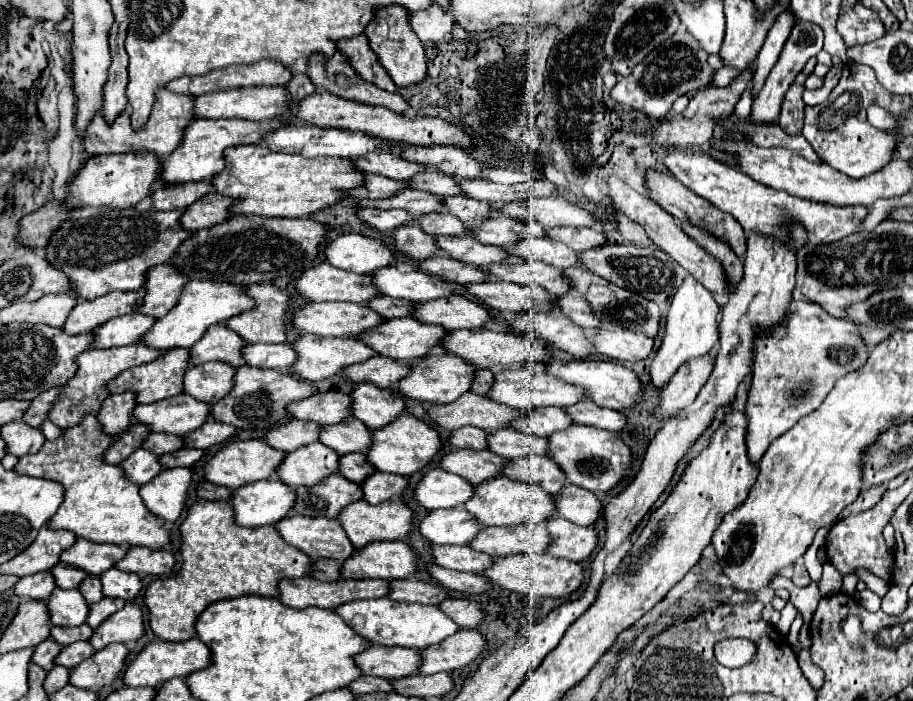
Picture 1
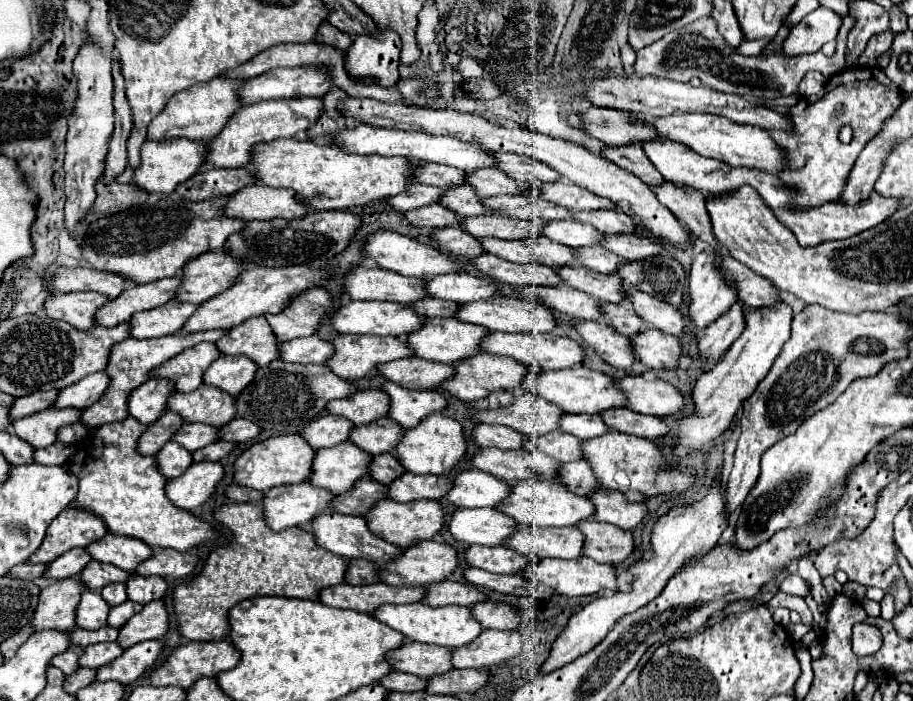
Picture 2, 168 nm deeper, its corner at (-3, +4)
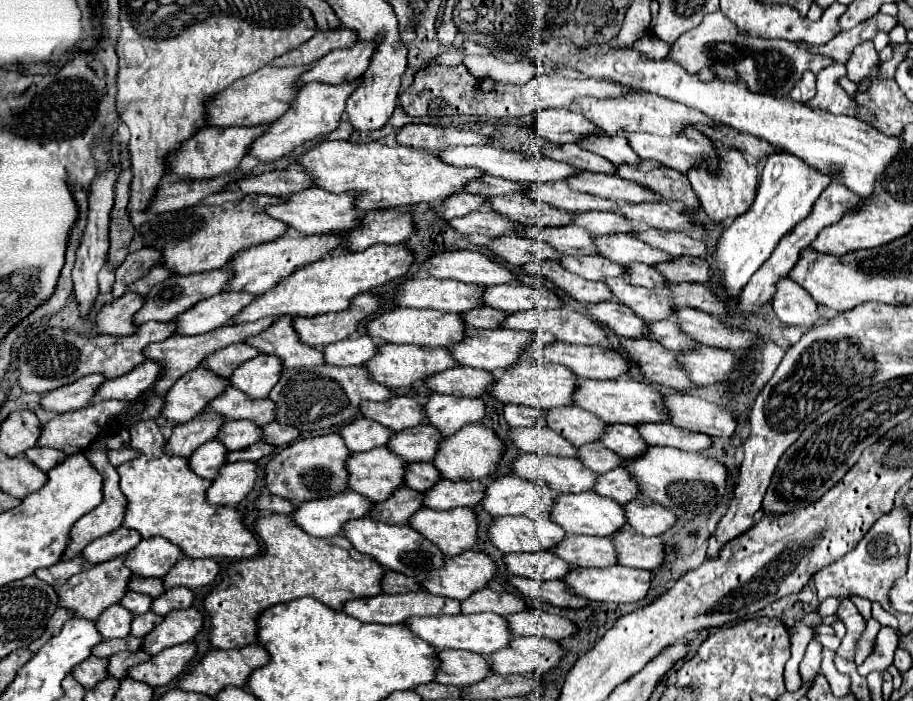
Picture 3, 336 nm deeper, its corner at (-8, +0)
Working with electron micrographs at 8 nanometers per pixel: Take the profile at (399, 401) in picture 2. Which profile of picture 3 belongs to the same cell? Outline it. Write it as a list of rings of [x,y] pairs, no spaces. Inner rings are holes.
[[[434,393],[426,407],[428,423],[438,427],[444,437],[460,431],[460,427],[470,423],[480,423],[486,415],[486,405],[482,399],[454,397],[454,395],[438,395]]]

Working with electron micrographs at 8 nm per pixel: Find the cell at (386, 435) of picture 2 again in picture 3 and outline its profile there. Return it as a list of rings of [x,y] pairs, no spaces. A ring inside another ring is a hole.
[[[426,423],[396,433],[396,437],[390,439],[388,447],[408,463],[432,461],[434,455],[438,453],[442,439],[444,437],[438,433],[438,429]]]

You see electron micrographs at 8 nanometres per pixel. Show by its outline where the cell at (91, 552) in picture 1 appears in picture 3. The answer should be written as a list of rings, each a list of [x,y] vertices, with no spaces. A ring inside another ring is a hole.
[[[164,537],[142,539],[128,555],[126,565],[140,577],[164,577],[184,553]]]

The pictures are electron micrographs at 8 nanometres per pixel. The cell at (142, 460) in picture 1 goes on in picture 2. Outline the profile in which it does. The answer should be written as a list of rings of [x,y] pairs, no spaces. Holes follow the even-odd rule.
[[[173,441],[163,445],[163,449],[159,449],[159,453],[153,457],[155,457],[155,465],[157,465],[159,473],[163,473],[163,477],[167,477],[167,479],[179,477],[193,463],[191,453]]]

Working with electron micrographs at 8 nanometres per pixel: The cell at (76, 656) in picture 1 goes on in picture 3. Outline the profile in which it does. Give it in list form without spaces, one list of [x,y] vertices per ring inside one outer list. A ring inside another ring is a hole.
[[[124,651],[124,653],[118,653],[110,659],[110,665],[108,665],[108,673],[112,677],[116,677],[118,681],[122,681],[126,675],[128,675],[128,669],[138,665],[138,663],[144,663],[144,661],[150,661],[150,655],[144,653],[144,651],[136,651],[136,653],[130,653],[130,651]]]

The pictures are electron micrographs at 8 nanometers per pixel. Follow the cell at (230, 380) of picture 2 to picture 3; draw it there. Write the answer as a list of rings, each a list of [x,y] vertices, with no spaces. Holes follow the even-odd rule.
[[[258,355],[256,359],[250,359],[242,363],[230,377],[232,385],[242,389],[254,399],[264,399],[272,391],[272,385],[280,381],[280,373],[284,371],[284,365],[274,355]]]

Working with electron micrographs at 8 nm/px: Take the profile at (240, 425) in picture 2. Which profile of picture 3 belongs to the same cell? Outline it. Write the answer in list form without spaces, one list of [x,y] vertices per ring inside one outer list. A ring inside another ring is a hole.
[[[268,423],[262,427],[262,431],[264,431],[262,439],[276,447],[290,445],[292,441],[296,441],[300,437],[298,429],[292,429],[292,425],[280,425],[280,423]]]

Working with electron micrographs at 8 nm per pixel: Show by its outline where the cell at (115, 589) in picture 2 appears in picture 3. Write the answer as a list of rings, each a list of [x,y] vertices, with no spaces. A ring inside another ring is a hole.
[[[130,591],[130,593],[126,593],[126,597],[120,601],[120,605],[122,605],[122,607],[126,607],[128,611],[132,611],[134,615],[140,615],[140,613],[148,613],[148,611],[150,611],[152,597]]]

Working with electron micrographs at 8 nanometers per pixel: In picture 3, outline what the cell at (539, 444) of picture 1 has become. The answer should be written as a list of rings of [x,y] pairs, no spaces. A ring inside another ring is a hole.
[[[588,443],[578,447],[578,459],[596,473],[608,473],[622,465],[622,457],[616,457],[616,453],[598,443]]]

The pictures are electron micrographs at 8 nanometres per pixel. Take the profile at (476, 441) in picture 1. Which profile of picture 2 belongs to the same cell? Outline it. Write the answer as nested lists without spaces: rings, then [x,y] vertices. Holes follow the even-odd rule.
[[[481,423],[473,429],[473,441],[479,447],[521,449],[521,445],[525,441],[525,435],[515,431],[515,429],[503,427],[503,425],[485,425],[485,423]]]

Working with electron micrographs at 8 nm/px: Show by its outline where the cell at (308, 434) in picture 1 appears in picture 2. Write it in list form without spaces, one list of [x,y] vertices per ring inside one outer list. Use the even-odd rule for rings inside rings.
[[[325,413],[323,417],[317,417],[315,421],[311,421],[311,425],[303,429],[301,437],[313,449],[321,449],[321,447],[333,447],[337,443],[347,441],[347,435],[351,429],[353,429],[353,423],[347,421],[345,417]]]

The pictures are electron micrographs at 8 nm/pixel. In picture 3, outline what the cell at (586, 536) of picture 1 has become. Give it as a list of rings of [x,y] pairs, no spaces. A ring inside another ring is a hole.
[[[630,529],[616,533],[612,539],[618,551],[618,563],[636,569],[658,569],[664,563],[662,537],[644,537]]]

